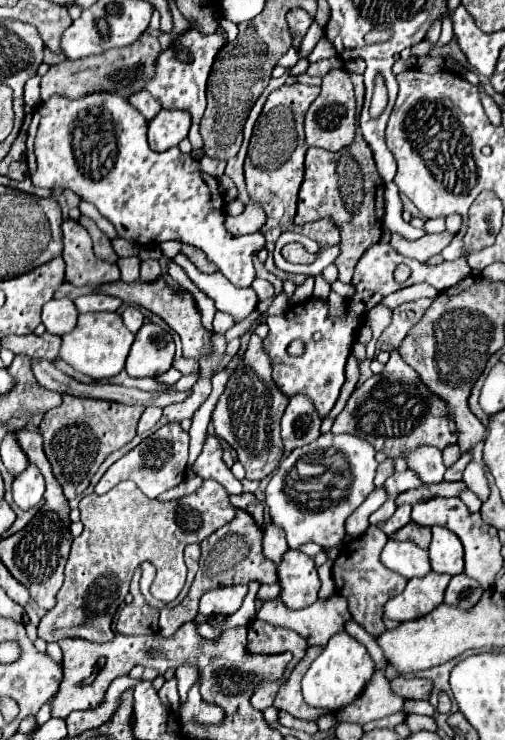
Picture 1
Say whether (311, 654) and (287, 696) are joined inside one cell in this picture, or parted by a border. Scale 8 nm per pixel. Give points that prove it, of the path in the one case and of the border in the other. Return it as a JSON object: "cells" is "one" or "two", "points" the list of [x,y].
{"cells":"one","points":[[295,675]]}

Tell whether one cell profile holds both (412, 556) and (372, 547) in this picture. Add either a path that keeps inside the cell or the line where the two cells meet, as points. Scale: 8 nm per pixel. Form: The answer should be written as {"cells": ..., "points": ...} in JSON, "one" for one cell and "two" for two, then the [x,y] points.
{"cells":"two","points":[[389,537],[381,554],[382,563],[388,569],[399,573],[407,580]]}

